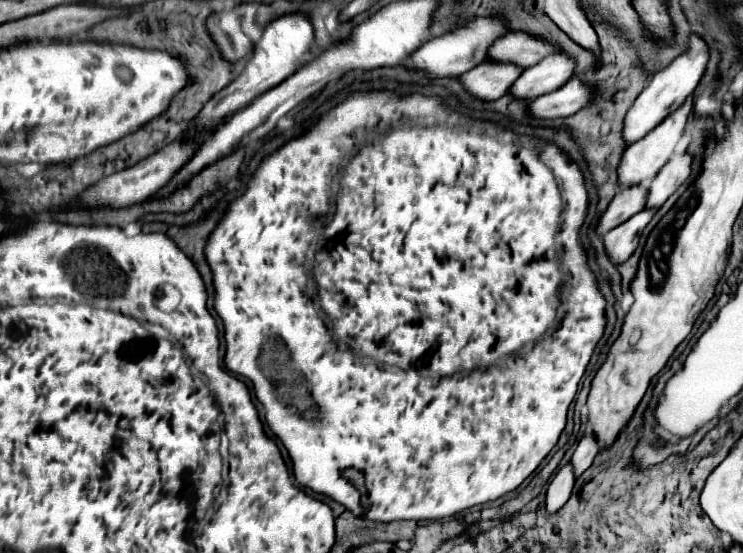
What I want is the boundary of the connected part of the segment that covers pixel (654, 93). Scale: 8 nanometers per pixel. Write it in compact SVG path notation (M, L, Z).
M689 34L687 36L687 50L683 54L679 54L677 58L673 58L663 70L659 70L653 80L645 86L645 90L637 96L635 104L631 106L631 110L625 116L625 128L623 128L623 136L629 144L641 140L647 132L651 132L665 116L669 116L675 108L679 108L679 104L697 88L697 84L701 82L705 68L709 62L709 46L707 42L699 36L699 34Z

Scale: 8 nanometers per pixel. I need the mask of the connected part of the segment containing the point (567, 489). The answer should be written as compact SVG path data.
M565 464L555 474L555 478L551 480L551 484L547 488L547 496L545 496L545 510L547 510L547 514L555 514L555 512L559 512L563 508L563 504L571 496L573 484L575 484L575 478L573 478L573 472L571 472L571 464Z

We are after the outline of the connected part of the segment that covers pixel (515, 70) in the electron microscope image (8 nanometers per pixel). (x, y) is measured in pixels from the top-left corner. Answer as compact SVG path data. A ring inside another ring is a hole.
M483 60L471 72L461 74L465 88L481 100L497 100L503 96L511 84L523 74L523 66L501 60Z

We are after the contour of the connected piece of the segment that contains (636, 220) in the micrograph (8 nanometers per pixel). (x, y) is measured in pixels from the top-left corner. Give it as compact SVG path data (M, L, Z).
M645 208L641 212L637 212L635 216L631 216L627 222L619 224L617 228L609 230L603 238L607 254L611 256L611 260L615 262L625 262L633 250L639 246L639 236L643 232L643 228L653 220L653 216L657 214L659 208Z

